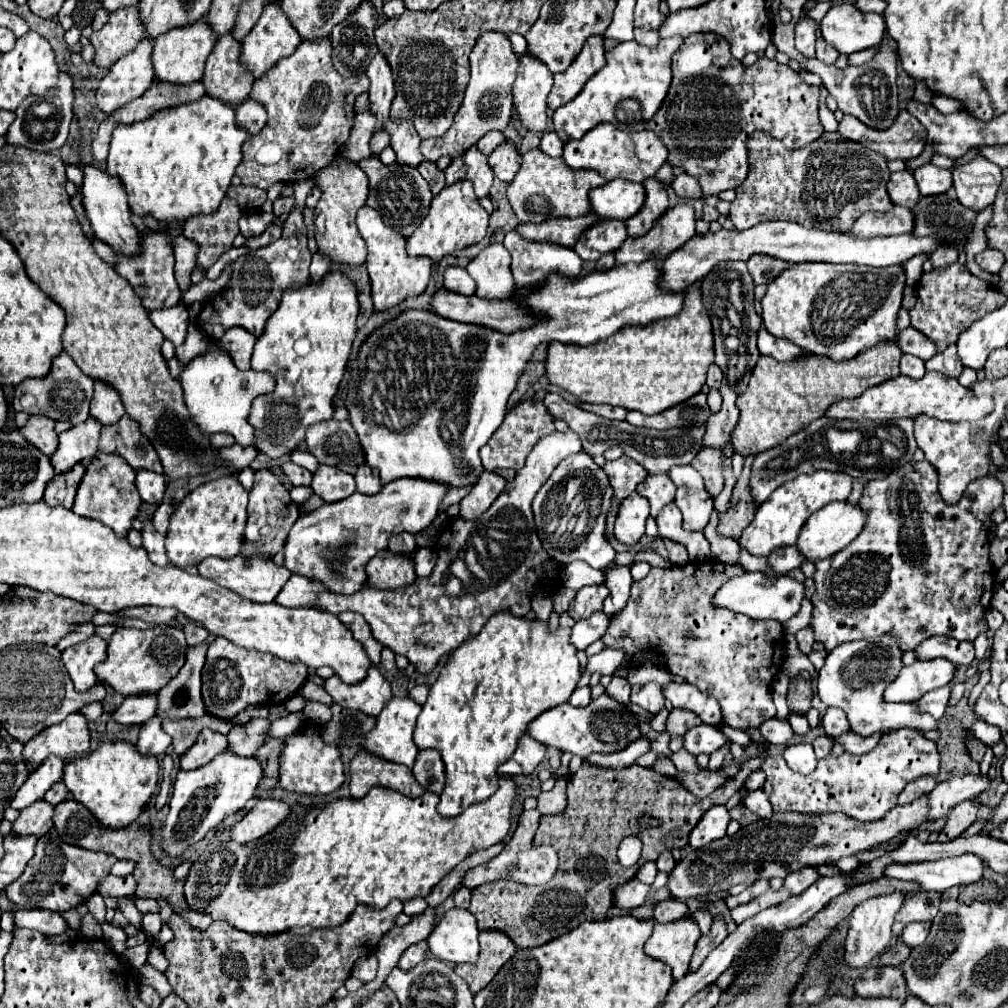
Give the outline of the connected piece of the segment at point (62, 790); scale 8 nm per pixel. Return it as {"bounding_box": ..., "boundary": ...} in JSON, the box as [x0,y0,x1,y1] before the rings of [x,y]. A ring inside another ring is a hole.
{"bounding_box":[44,781,68,805],"boundary":[[[58,781],[58,783],[44,795],[44,801],[46,801],[46,803],[52,803],[52,805],[58,805],[58,803],[64,799],[66,793],[68,793],[68,791],[66,791],[66,785],[64,785],[62,781]]]}

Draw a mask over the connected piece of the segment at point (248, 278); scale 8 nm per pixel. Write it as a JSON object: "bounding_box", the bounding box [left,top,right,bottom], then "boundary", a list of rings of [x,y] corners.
{"bounding_box":[198,179,314,337],"boundary":[[[302,179],[302,181],[294,183],[296,207],[290,213],[290,217],[286,219],[282,237],[278,241],[270,243],[268,247],[250,251],[248,255],[244,255],[236,263],[232,263],[232,267],[234,267],[232,279],[212,301],[208,301],[204,305],[202,313],[198,315],[198,325],[208,337],[222,337],[224,331],[230,327],[242,327],[248,333],[260,337],[268,317],[280,305],[282,293],[290,287],[302,287],[302,285],[310,283],[308,267],[310,267],[312,255],[306,245],[306,225],[302,219],[302,207],[304,207],[306,195],[310,193],[312,187],[314,187],[312,179],[306,179],[306,181]]]}

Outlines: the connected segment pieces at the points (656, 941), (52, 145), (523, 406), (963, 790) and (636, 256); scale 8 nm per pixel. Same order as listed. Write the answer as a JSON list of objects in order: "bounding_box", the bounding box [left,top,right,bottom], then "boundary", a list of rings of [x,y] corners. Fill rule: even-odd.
[{"bounding_box":[644,919,700,979],"boundary":[[[690,919],[678,923],[654,923],[654,933],[644,945],[644,953],[656,961],[666,963],[672,969],[674,979],[688,973],[688,963],[694,953],[694,945],[700,937],[700,929]]]},{"bounding_box":[6,73,74,153],"boundary":[[[60,73],[54,89],[50,89],[46,95],[42,95],[42,97],[32,95],[22,101],[22,105],[16,109],[16,119],[12,121],[12,125],[6,133],[6,143],[8,145],[22,145],[22,147],[28,147],[34,151],[44,151],[44,153],[60,149],[68,137],[68,127],[74,117],[72,115],[72,101],[74,101],[72,77],[66,73]],[[38,103],[50,103],[54,107],[54,113],[50,117],[46,117],[44,121],[36,121],[36,117],[34,117],[34,105],[38,105]]]},{"bounding_box":[480,401,554,471],"boundary":[[[520,401],[516,403],[508,413],[504,423],[494,431],[494,435],[490,437],[490,441],[480,449],[480,457],[482,457],[482,465],[486,471],[496,471],[496,469],[520,469],[524,465],[526,455],[532,451],[532,447],[536,445],[536,441],[542,435],[548,435],[554,431],[554,419],[552,415],[546,411],[542,401]]]},{"bounding_box":[928,775,990,821],"boundary":[[[952,775],[928,793],[928,821],[938,821],[960,801],[980,795],[990,785],[988,775]]]},{"bounding_box":[616,205,694,265],"boundary":[[[676,205],[662,215],[644,237],[628,237],[616,251],[616,265],[644,263],[646,259],[666,259],[694,235],[694,209]]]}]

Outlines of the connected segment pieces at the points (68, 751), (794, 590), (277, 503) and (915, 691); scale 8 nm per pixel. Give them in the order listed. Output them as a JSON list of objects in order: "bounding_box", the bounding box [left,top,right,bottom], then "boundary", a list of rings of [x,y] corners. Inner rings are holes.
[{"bounding_box":[24,713,90,773],"boundary":[[[80,713],[68,715],[62,723],[40,731],[34,739],[24,745],[24,763],[28,773],[32,773],[38,765],[44,763],[48,755],[56,755],[64,761],[72,761],[82,757],[90,749],[90,733],[88,721]]]},{"bounding_box":[714,573,804,621],"boundary":[[[742,573],[734,579],[728,579],[714,595],[714,607],[726,607],[730,611],[744,613],[754,619],[774,619],[774,621],[788,621],[800,611],[800,603],[804,599],[804,585],[780,575],[778,579],[768,579],[762,573]]]},{"bounding_box":[244,469,300,559],"boundary":[[[270,469],[256,471],[256,481],[250,491],[250,501],[248,501],[248,523],[246,523],[244,541],[248,545],[260,545],[262,549],[260,555],[266,559],[272,559],[284,545],[288,531],[298,517],[300,517],[298,505],[290,499],[288,489],[276,479],[276,475]]]},{"bounding_box":[884,659,954,703],"boundary":[[[948,659],[934,661],[914,661],[896,675],[896,679],[886,687],[884,699],[890,703],[912,703],[918,701],[932,689],[952,683],[954,677],[952,663]]]}]

